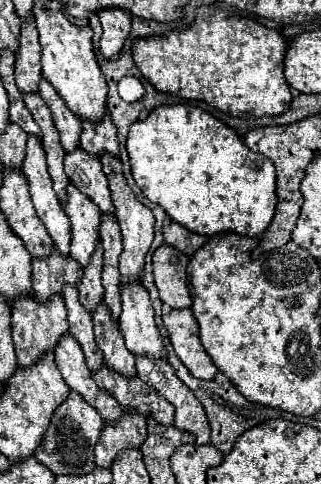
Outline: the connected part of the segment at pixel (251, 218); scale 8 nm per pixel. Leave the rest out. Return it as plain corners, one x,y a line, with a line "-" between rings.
173,104
155,108
147,120
137,120
131,126
127,152
131,160
131,174
145,198
159,204
173,222
195,234
215,236
221,232
235,232
243,236
259,236
273,220
277,206
273,162
263,154
251,152
229,126
199,106

